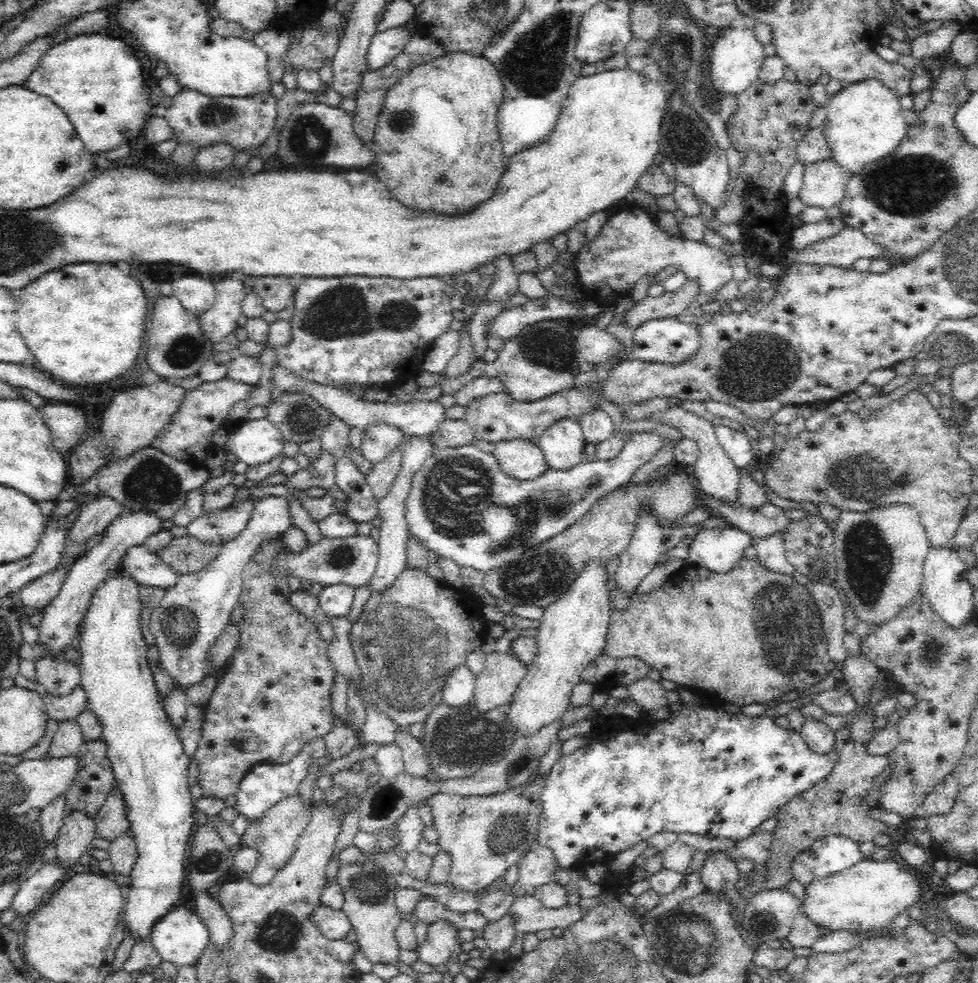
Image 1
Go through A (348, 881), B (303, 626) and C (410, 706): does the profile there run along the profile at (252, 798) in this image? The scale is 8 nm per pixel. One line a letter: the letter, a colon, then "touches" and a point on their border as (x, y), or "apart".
A: apart
B: touches (276, 763)
C: apart

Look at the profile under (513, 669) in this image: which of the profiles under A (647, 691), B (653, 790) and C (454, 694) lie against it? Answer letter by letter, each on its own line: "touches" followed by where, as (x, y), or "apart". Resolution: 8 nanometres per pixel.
A: apart
B: apart
C: touches (474, 687)

